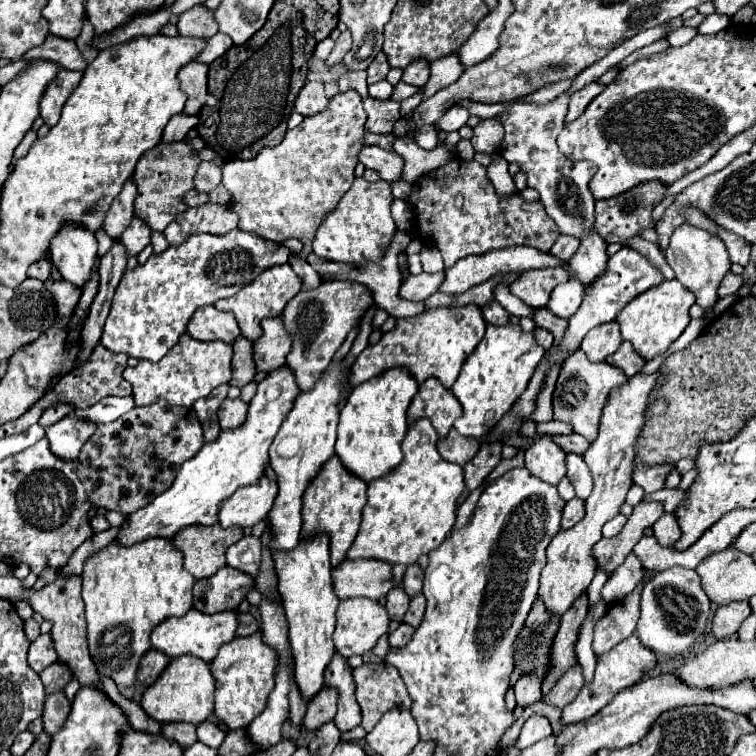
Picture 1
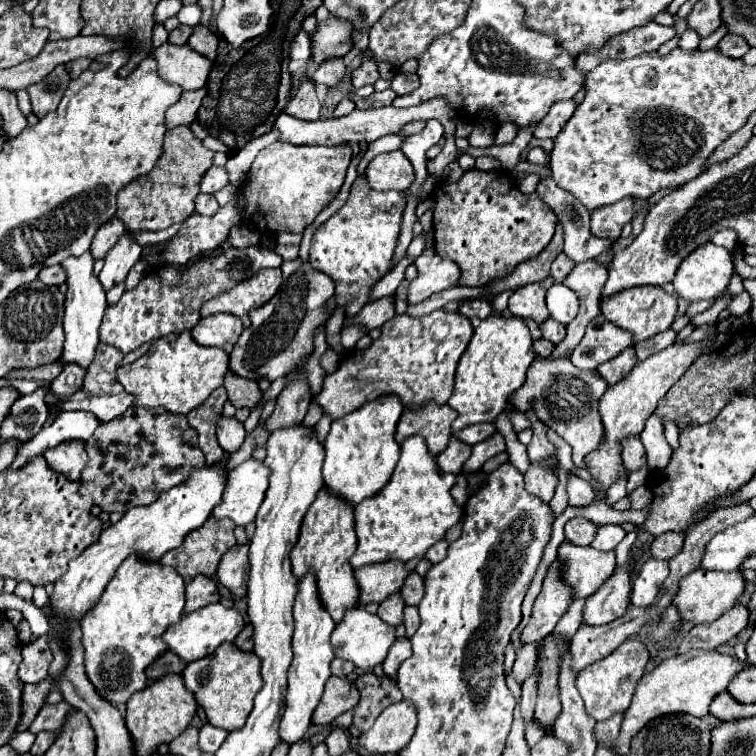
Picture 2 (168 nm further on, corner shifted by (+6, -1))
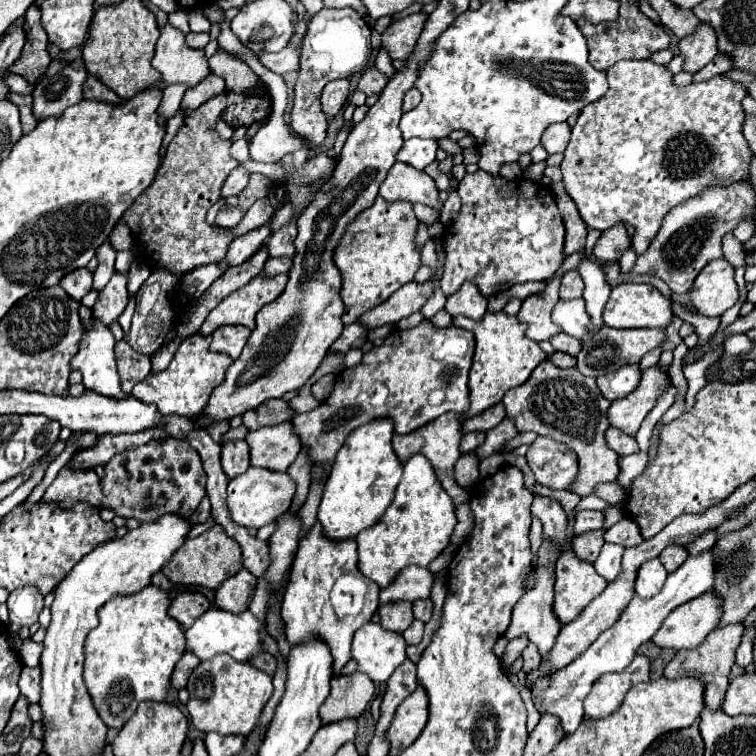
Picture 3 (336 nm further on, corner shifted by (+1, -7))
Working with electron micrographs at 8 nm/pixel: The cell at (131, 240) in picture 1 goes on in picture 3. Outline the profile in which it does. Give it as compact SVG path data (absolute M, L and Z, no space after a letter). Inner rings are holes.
M115 271L113 277L111 277L111 281L109 281L109 283L101 289L101 293L99 293L99 299L97 299L97 303L95 303L93 313L95 313L105 325L109 325L111 321L115 321L115 319L123 313L123 309L125 309L125 305L127 305L127 301L129 301L127 275L129 275L129 273Z

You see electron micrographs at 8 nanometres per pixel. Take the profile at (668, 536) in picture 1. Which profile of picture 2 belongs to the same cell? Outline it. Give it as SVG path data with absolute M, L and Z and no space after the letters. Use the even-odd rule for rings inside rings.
M676 531L662 533L662 535L658 535L658 537L652 541L652 545L650 545L652 557L670 561L676 553L680 553L682 543L684 543L684 533L676 533Z

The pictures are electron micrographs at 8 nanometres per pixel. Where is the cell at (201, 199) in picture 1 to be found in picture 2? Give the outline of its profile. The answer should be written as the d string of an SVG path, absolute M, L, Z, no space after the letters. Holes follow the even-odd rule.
M200 193L200 197L196 197L196 213L198 215L208 215L210 217L212 213L216 213L216 209L220 209L220 205L214 199L214 195Z

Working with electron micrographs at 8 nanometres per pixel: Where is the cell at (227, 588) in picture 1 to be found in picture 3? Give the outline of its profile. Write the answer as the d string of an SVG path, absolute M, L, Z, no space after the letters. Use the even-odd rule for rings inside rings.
M183 591L183 593L177 593L171 603L171 617L177 619L183 629L189 629L193 625L193 621L199 615L203 615L209 607L211 607L211 603L207 601L207 597L203 593Z

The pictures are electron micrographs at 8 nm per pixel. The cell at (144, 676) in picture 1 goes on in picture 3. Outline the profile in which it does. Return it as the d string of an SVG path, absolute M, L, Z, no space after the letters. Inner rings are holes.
M185 651L185 653L183 653L183 659L181 659L181 661L175 665L175 669L173 669L171 687L183 689L185 683L187 683L187 679L189 679L189 675L191 675L191 671L193 671L197 665L199 665L199 659L197 659L195 655L189 655L189 651Z

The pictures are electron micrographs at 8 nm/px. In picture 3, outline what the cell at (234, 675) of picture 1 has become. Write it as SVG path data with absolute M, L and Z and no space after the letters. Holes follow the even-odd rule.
M217 655L205 663L199 663L187 681L189 703L187 711L191 715L191 723L209 733L215 731L219 735L249 735L259 721L261 709L273 695L273 681L263 671L253 669L249 663L235 661L229 655Z

